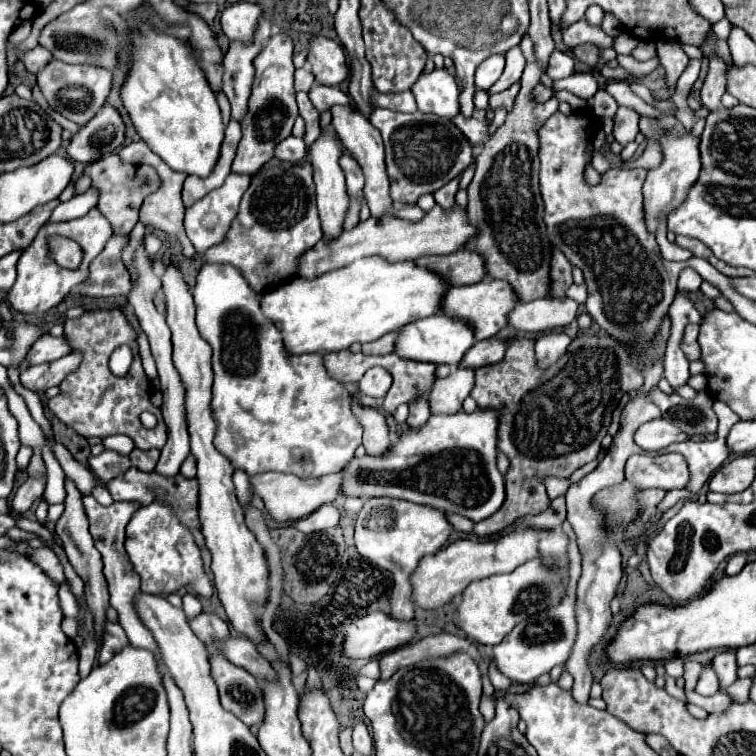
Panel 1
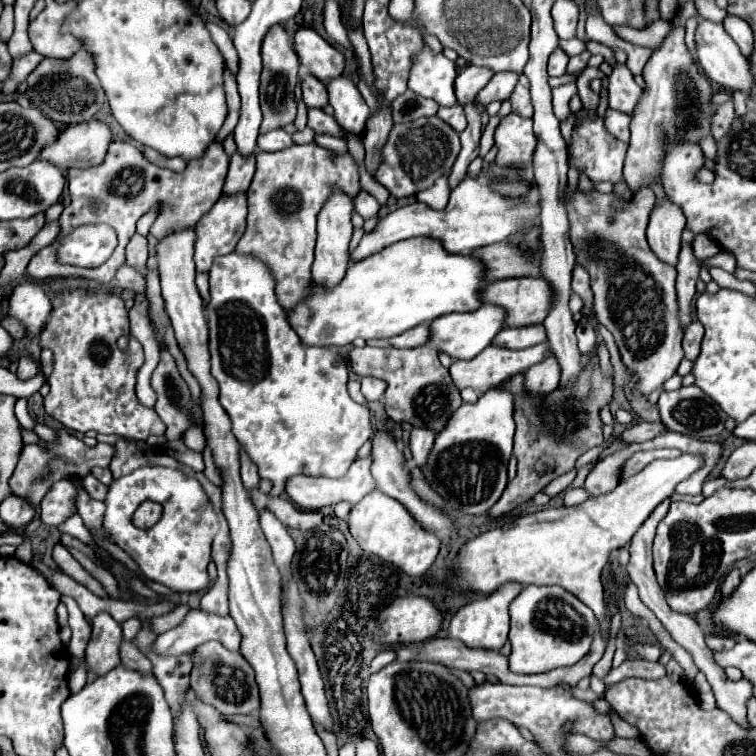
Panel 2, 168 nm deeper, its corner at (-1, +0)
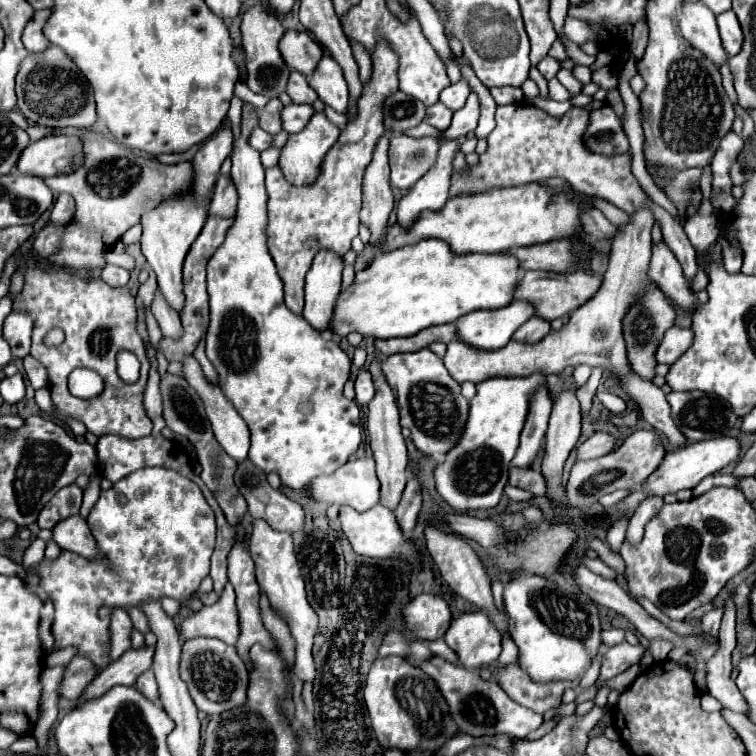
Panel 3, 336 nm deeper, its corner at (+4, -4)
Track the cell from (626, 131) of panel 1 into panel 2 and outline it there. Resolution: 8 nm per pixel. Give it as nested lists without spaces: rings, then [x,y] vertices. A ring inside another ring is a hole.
[[[607,109],[605,115],[605,127],[611,135],[615,135],[619,141],[629,141],[629,123],[631,123],[631,115],[615,111],[615,109]]]

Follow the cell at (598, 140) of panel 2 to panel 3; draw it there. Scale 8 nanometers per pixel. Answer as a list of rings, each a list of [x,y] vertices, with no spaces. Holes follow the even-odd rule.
[[[498,105],[496,109],[496,129],[488,135],[488,149],[480,155],[476,165],[468,165],[464,171],[452,177],[450,199],[456,195],[472,195],[474,191],[488,191],[492,187],[518,187],[528,183],[540,183],[552,177],[566,179],[572,189],[582,195],[602,197],[626,213],[634,213],[638,209],[648,207],[654,215],[654,221],[662,227],[662,237],[668,249],[680,261],[684,275],[688,281],[698,271],[696,253],[692,243],[688,241],[682,225],[674,215],[670,215],[664,207],[656,205],[638,185],[630,171],[630,155],[596,155],[588,151],[582,143],[582,135],[588,127],[588,111],[572,107],[562,117],[552,117],[546,111],[534,105]]]

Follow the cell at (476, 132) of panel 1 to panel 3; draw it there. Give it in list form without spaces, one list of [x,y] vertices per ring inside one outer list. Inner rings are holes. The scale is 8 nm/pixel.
[[[436,103],[432,107],[426,107],[426,117],[424,121],[432,127],[436,127],[438,131],[444,131],[450,127],[452,121],[452,111],[448,107],[444,107],[442,103]]]

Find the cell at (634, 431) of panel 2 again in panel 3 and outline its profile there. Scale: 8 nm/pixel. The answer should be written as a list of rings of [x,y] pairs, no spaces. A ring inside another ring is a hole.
[[[596,431],[592,437],[580,443],[574,453],[576,453],[576,461],[588,461],[588,459],[608,455],[612,449],[614,449],[614,437],[604,431]]]

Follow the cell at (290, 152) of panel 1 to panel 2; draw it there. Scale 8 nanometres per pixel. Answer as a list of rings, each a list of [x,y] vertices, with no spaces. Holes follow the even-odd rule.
[[[277,129],[277,131],[271,131],[267,135],[261,135],[257,139],[257,147],[261,151],[281,151],[285,147],[291,147],[293,145],[293,137],[289,133],[285,133],[283,129]]]

